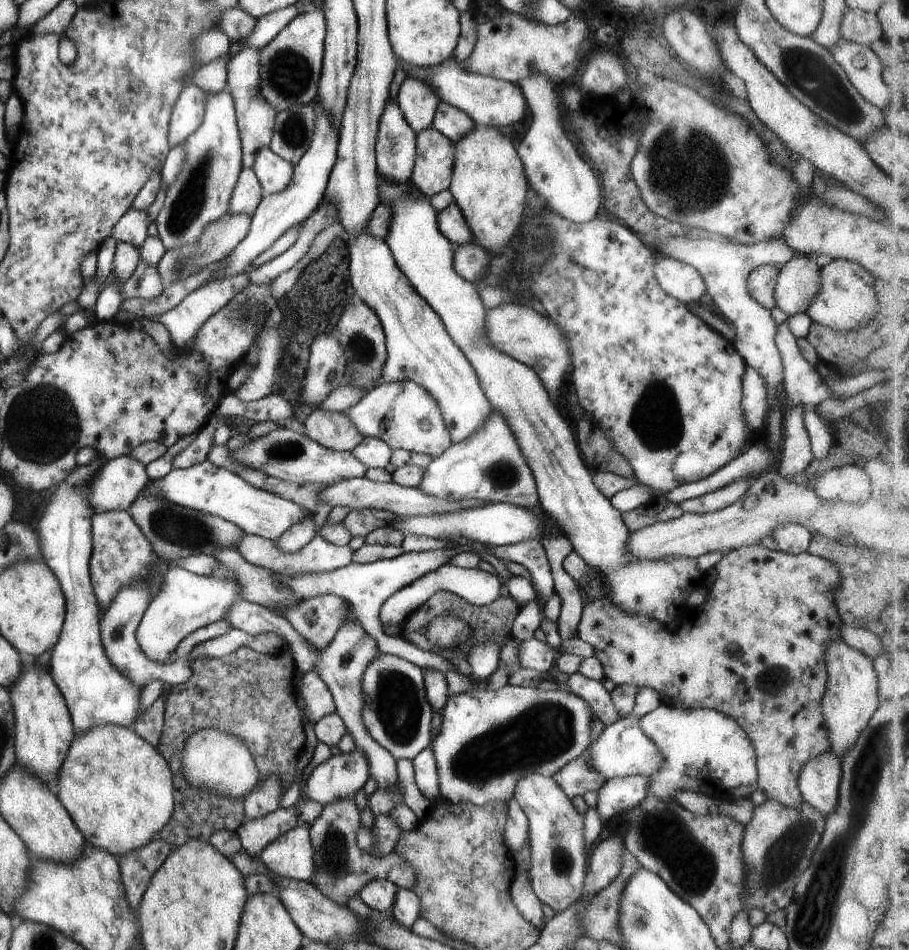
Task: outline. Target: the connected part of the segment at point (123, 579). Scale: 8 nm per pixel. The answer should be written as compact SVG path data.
M110 510L92 514L90 531L92 551L88 569L93 594L100 608L100 616L117 590L128 585L133 579L143 579L150 586L152 598L158 593L163 575L157 575L154 572L154 562L159 558L127 510Z

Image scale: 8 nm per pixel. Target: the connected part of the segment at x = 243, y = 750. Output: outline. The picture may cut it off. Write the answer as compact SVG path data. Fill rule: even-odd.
M208 728L194 732L184 742L182 771L186 781L197 790L210 790L238 798L255 787L258 772L248 748L233 735Z

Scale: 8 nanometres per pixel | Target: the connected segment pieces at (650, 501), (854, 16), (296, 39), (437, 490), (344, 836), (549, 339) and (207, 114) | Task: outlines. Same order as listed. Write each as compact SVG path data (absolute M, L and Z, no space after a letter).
M662 495L651 496L636 509L621 513L622 521L632 533L654 522L676 519L683 514L678 504L668 501Z
M857 9L845 10L838 31L839 37L862 45L884 37L876 15Z
M321 9L295 15L265 46L258 50L260 95L275 111L288 109L293 105L313 102L320 77L325 19Z
M493 408L482 425L462 441L452 442L441 454L433 457L423 470L417 486L422 493L455 501L477 499L485 503L509 503L529 511L542 510L536 482L516 438L513 438L513 432L501 414Z
M355 797L339 799L338 801L322 806L321 812L314 818L308 826L309 838L311 841L314 873L311 884L315 885L329 900L335 904L345 905L346 902L358 894L359 889L371 879L389 879L398 888L409 889L415 880L415 873L410 863L398 855L394 848L384 857L374 857L357 847L356 832L358 831L359 810L354 803Z
M499 303L496 307L487 309L484 322L485 336L489 338L489 344L501 354L533 368L535 374L541 378L541 384L547 388L551 402L557 402L559 398L557 388L561 386L561 378L569 364L567 344L561 336L562 332L557 330L557 325L549 318L537 314L531 307L517 303Z
M227 90L207 93L204 102L204 115L198 127L184 140L184 161L177 178L166 188L163 204L155 217L158 239L166 250L196 241L205 224L217 220L226 212L226 206L234 184L239 177L241 165L241 143L234 113L234 102Z

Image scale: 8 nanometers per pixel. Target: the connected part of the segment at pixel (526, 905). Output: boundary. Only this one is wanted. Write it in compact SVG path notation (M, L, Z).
M525 871L514 873L509 887L510 897L522 917L539 931L546 922L541 913L541 902L535 896L526 874Z

